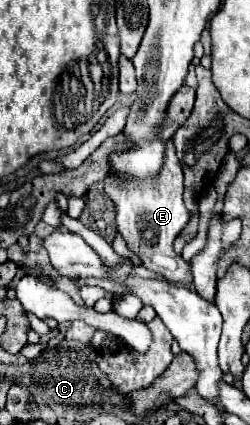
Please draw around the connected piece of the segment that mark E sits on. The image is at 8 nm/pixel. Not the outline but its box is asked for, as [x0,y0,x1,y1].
[103,140,193,286]

